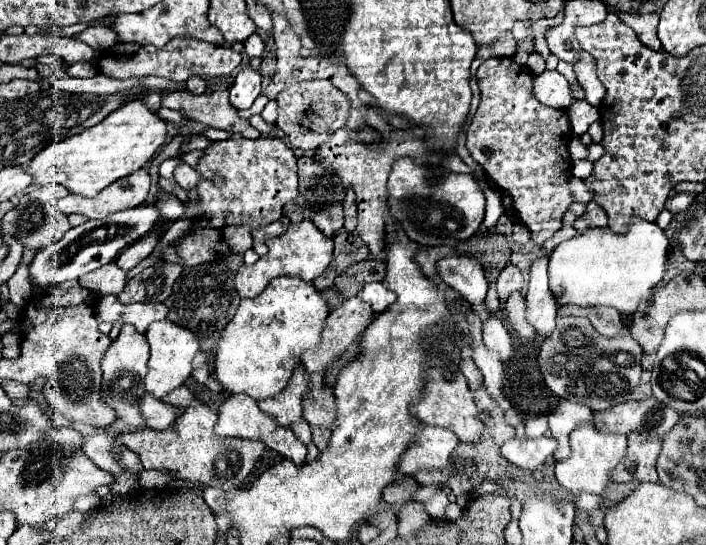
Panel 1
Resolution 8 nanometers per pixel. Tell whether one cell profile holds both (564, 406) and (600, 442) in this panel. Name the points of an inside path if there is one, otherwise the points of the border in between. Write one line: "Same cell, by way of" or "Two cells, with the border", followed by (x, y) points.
Two cells, with the border (564, 460), (570, 455), (570, 434), (573, 432), (573, 429), (580, 424), (590, 424), (593, 421)

